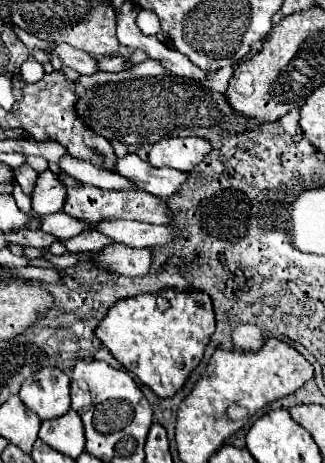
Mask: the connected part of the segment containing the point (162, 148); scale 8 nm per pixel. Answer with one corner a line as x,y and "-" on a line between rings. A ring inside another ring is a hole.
164,138
150,148
148,162
154,168
168,166
180,172
192,172
210,150
212,146
204,138

